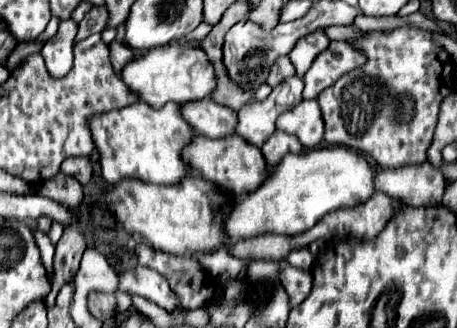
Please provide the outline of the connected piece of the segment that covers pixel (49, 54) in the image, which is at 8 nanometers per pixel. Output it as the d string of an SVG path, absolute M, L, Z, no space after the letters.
M65 20L59 24L59 32L43 44L41 56L45 58L45 66L51 76L61 78L71 70L75 34L77 34L77 24L73 20Z

